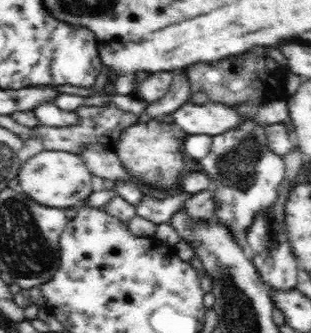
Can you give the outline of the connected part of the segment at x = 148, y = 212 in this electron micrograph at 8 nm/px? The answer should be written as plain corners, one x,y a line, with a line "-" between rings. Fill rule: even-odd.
180,189
164,199
143,195
141,202
135,206
135,209
138,216
159,226
168,223
174,215
178,214
188,200
187,198
191,198
191,193

